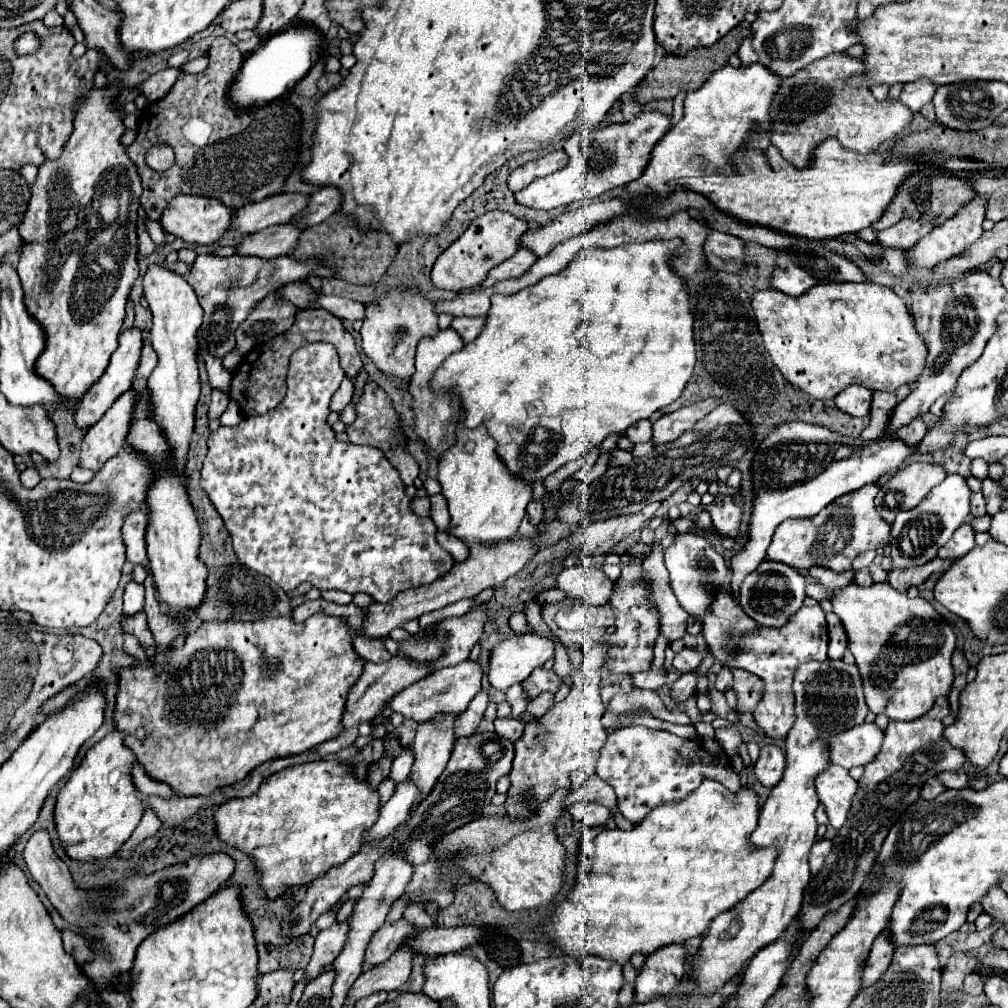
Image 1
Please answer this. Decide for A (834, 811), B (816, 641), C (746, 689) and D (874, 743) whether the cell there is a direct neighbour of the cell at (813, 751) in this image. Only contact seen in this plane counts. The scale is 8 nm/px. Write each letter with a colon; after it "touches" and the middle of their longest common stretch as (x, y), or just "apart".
A: touches (815, 781)
B: touches (793, 691)
C: apart
D: touches (839, 733)

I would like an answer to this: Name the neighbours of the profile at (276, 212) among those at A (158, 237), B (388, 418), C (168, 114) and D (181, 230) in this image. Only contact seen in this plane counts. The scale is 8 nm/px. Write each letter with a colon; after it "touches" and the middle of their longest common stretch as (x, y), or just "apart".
A: apart
B: apart
C: touches (256, 201)
D: touches (233, 220)

